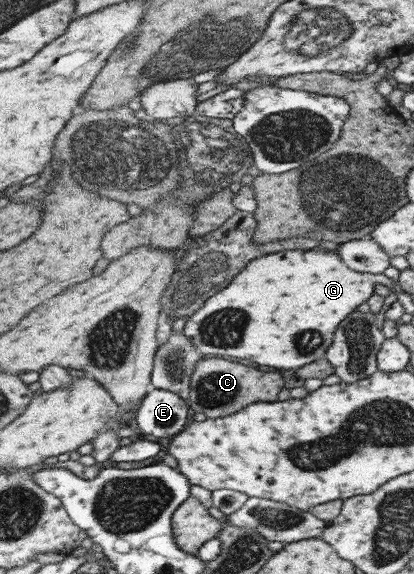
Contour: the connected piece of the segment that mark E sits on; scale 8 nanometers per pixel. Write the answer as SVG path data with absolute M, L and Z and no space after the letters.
M154 389L144 398L136 412L139 433L153 436L173 436L185 430L190 408L180 394L170 390Z

